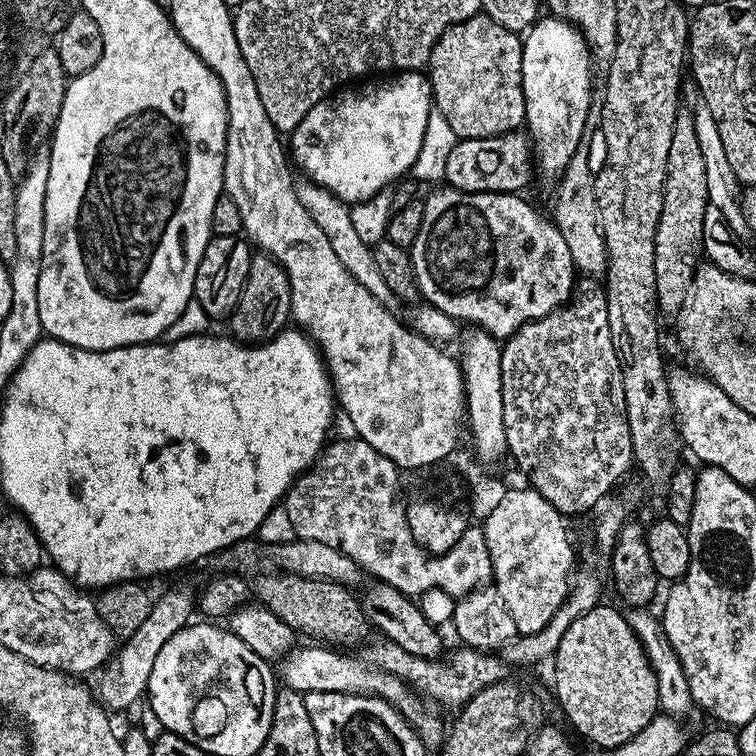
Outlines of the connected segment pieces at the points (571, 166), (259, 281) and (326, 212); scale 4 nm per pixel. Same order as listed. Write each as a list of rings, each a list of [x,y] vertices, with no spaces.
[[[581,142],[574,158],[570,158],[559,177],[560,185],[556,188],[556,201],[552,204],[551,219],[556,229],[566,238],[570,258],[576,266],[577,273],[588,278],[600,278],[607,273],[608,255],[604,249],[604,236],[598,227],[596,210],[596,185],[594,183],[593,165],[588,165],[588,144]]]
[[[253,255],[242,294],[230,317],[231,335],[245,344],[263,344],[265,340],[272,340],[285,331],[291,320],[290,278],[286,270],[273,256]]]
[[[307,178],[296,180],[296,193],[298,202],[302,202],[302,206],[306,206],[306,214],[310,214],[310,218],[314,218],[318,230],[322,230],[322,234],[326,234],[326,239],[329,240],[334,255],[338,257],[338,262],[342,262],[342,266],[346,266],[346,270],[354,278],[354,282],[366,286],[366,290],[370,290],[370,294],[374,294],[374,298],[378,298],[380,304],[391,305],[390,302],[393,302],[394,295],[386,286],[385,279],[378,274],[377,263],[374,262],[372,253],[373,245],[362,242],[358,238],[353,221],[350,219],[349,205],[339,200],[334,194],[330,194],[326,189],[319,188],[315,182]]]

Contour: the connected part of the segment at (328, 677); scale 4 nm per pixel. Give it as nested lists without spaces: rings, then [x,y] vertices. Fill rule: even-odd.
[[[312,646],[316,648],[293,647],[287,656],[283,657],[278,664],[278,676],[283,687],[292,688],[296,692],[333,692],[334,694],[354,694],[355,696],[376,696],[379,700],[385,700],[391,704],[409,724],[416,730],[417,736],[424,743],[425,749],[436,750],[444,743],[446,724],[443,724],[432,712],[427,712],[425,701],[417,693],[413,692],[404,681],[399,680],[394,674],[383,672],[372,667],[366,660],[352,656],[343,656],[343,651],[333,650],[328,646]]]

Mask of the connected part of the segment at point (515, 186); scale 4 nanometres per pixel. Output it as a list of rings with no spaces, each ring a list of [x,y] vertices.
[[[523,131],[503,132],[490,138],[457,139],[450,158],[446,158],[443,183],[463,192],[523,193],[534,172],[534,149]]]

